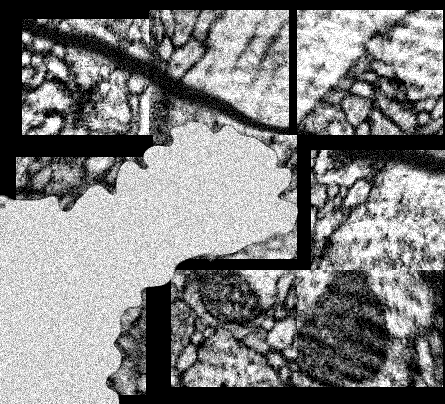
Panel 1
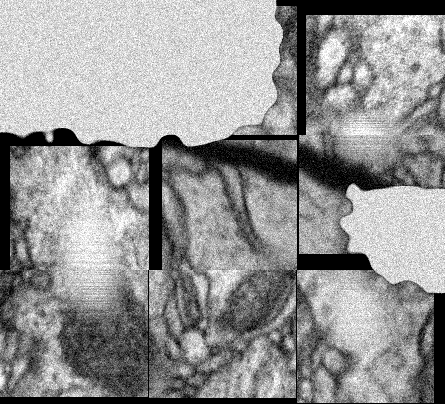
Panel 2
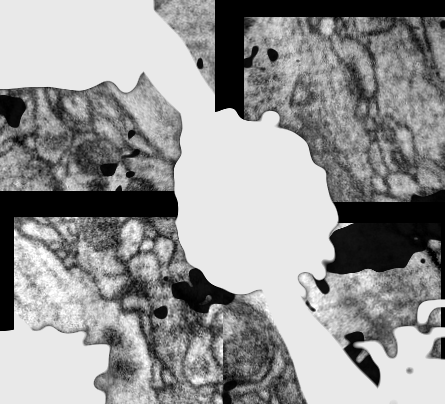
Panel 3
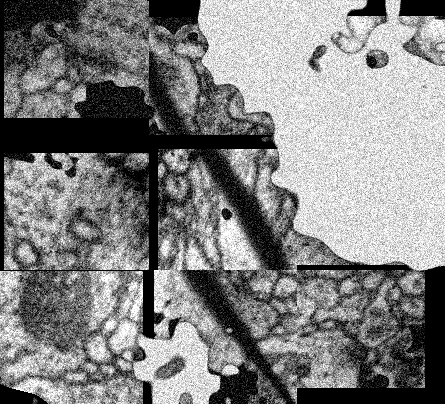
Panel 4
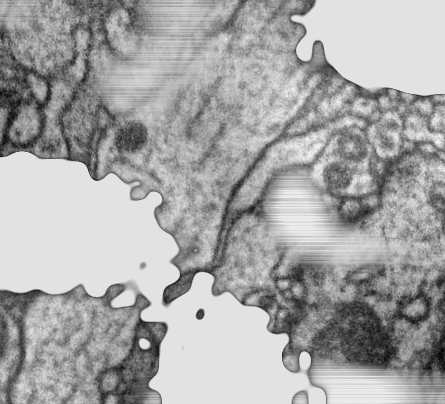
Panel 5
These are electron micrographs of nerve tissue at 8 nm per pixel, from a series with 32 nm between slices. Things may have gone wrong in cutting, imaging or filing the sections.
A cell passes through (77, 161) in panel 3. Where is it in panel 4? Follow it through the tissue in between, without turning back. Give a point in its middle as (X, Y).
(404, 368)

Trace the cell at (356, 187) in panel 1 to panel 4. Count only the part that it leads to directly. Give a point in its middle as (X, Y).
(136, 160)

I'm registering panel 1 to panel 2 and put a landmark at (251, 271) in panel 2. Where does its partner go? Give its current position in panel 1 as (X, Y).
(237, 276)

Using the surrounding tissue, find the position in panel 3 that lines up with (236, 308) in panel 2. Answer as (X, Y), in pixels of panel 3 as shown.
(223, 363)

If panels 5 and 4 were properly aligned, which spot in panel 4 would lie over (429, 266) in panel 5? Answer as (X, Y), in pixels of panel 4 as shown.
(22, 211)

